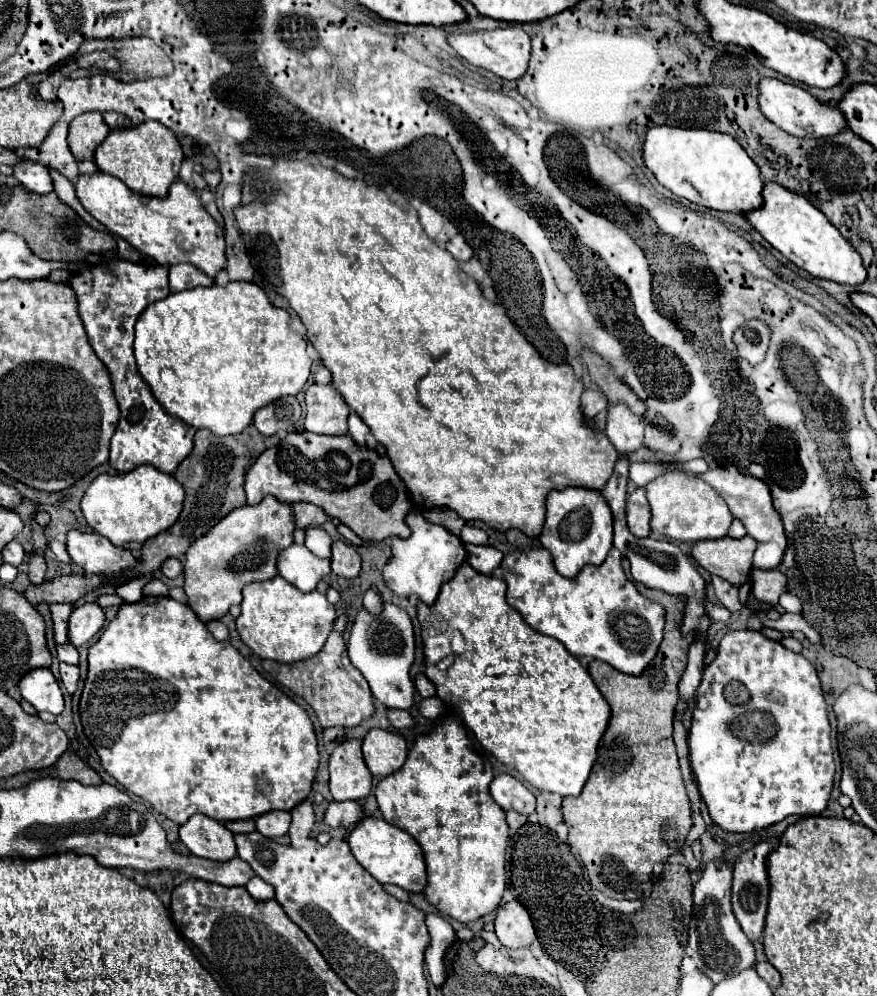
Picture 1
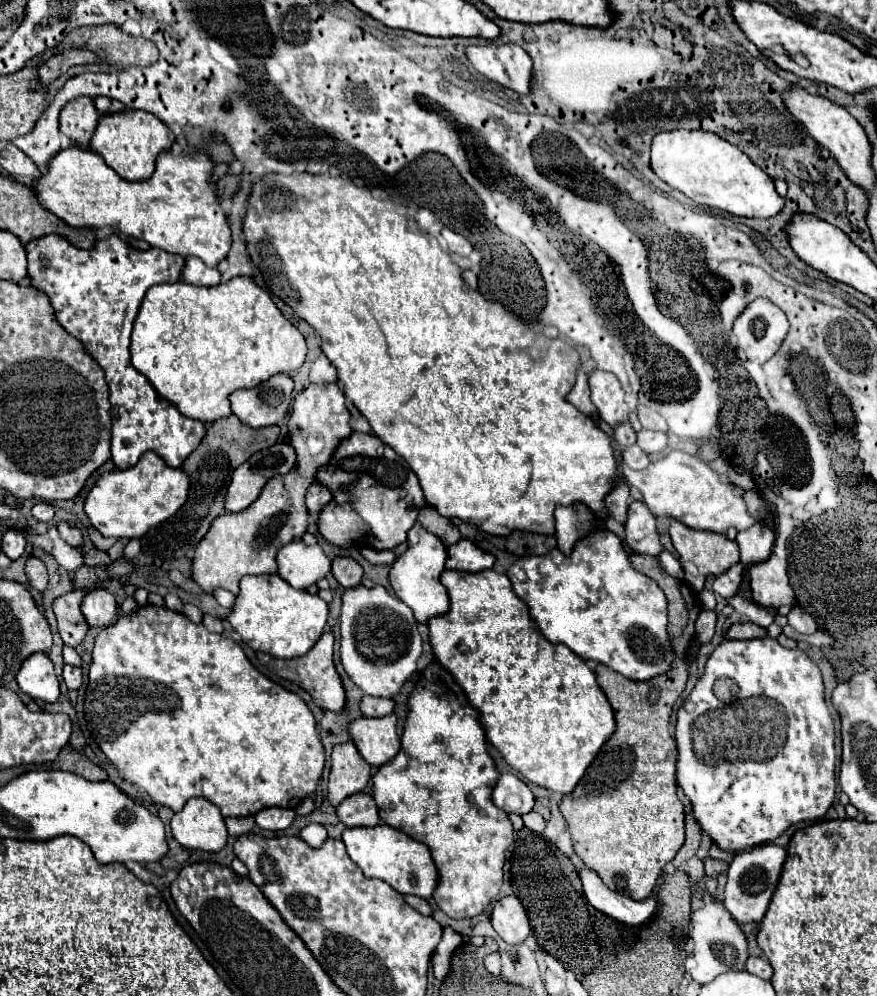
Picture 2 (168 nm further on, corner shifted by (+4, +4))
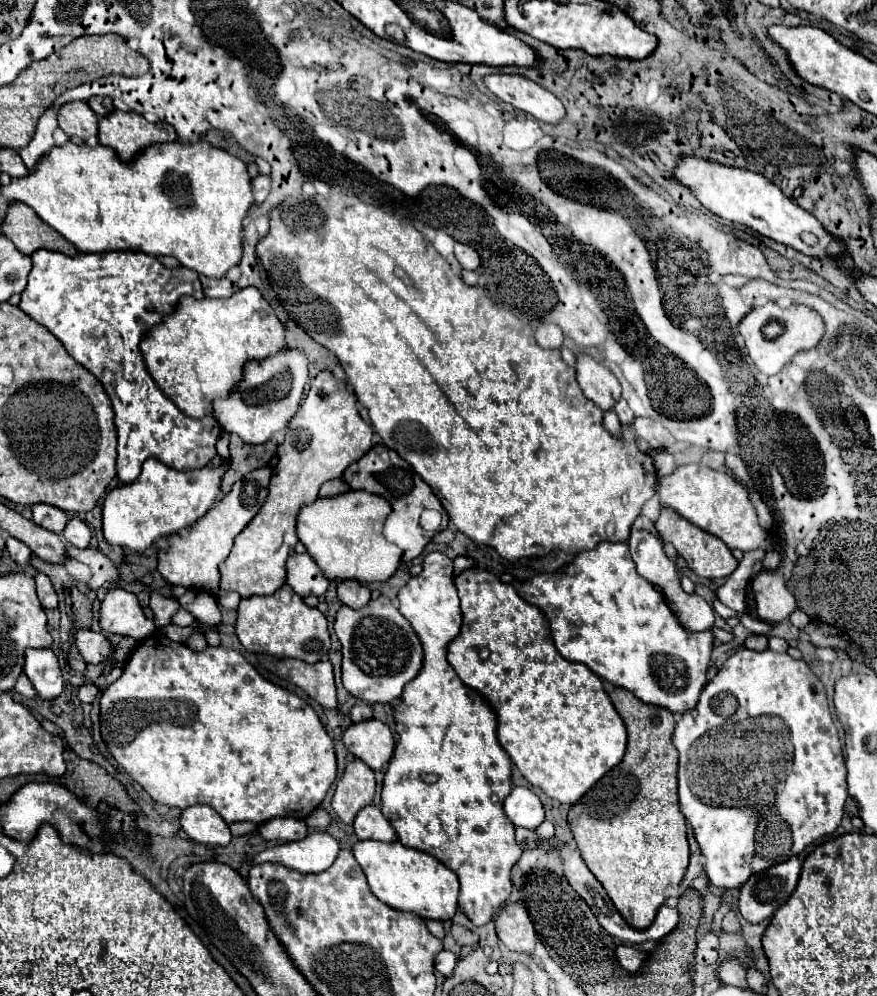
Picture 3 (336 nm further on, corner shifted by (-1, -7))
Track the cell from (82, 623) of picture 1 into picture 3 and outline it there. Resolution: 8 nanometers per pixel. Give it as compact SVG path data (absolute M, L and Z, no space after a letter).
M120 587L110 589L100 603L100 627L112 635L130 635L136 641L154 633L156 625L144 617L134 593Z

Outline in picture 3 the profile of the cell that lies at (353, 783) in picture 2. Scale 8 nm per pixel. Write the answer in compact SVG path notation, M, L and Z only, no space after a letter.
M354 759L352 763L346 765L342 779L336 783L332 809L342 823L352 825L356 813L372 803L374 791L376 791L374 771L360 759Z

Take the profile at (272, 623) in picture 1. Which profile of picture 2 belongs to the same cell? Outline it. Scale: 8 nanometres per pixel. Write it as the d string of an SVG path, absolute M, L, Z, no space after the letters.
M277 573L245 576L227 622L249 648L277 658L295 658L309 652L323 634L327 624L327 604L307 590L291 588Z

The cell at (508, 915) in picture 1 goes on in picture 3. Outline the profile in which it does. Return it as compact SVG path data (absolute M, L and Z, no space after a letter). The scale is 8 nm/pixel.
M508 903L496 917L498 939L518 953L532 953L536 945L536 931L528 911L518 903Z

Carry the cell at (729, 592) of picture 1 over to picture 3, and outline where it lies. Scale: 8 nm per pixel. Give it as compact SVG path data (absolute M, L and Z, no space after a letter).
M762 549L744 553L738 569L726 579L726 583L722 587L716 589L718 601L722 601L726 607L730 607L734 611L746 611L746 585L752 577L754 561L758 561L762 557L764 557Z

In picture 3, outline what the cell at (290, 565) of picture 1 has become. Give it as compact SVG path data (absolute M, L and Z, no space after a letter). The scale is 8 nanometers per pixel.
M292 553L288 557L286 563L286 571L288 571L288 579L286 583L300 595L300 597L308 597L308 595L324 595L330 579L324 575L324 571L318 567L318 563L308 555L298 555Z

